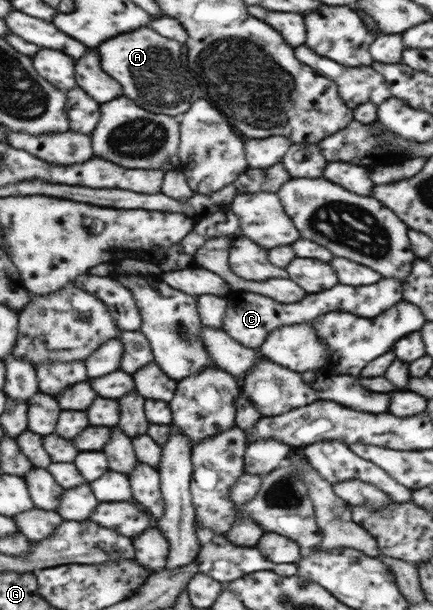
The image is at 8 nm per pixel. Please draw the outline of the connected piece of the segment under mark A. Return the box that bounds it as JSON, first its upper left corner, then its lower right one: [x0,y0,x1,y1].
[98,27,202,117]

